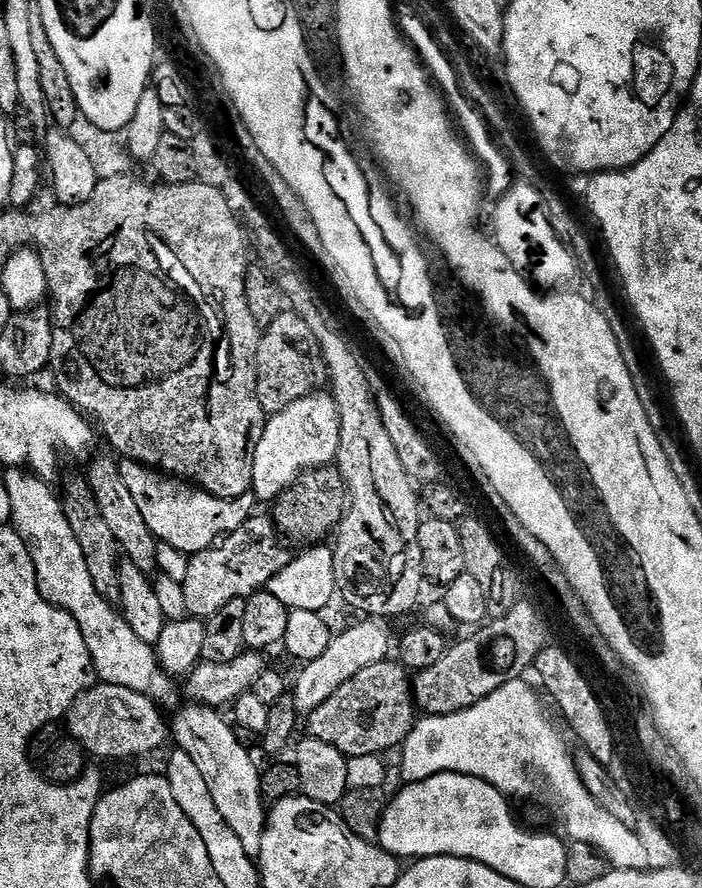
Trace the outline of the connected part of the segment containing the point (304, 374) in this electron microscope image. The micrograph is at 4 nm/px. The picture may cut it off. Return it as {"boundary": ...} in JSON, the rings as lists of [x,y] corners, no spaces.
{"boundary":[[[286,310],[274,322],[270,322],[264,329],[256,355],[256,393],[258,402],[262,402],[262,410],[265,414],[281,412],[286,406],[298,402],[302,398],[313,395],[317,390],[325,387],[323,377],[316,378],[316,364],[318,368],[318,352],[315,347],[303,348],[294,341],[284,341],[284,332],[292,340],[308,340],[310,333],[306,322],[301,316],[291,310]]]}

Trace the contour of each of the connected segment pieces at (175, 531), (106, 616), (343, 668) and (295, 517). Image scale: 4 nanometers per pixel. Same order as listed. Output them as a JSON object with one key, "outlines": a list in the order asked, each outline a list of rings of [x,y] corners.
{"outlines":[[[[121,459],[119,465],[122,482],[126,482],[146,526],[150,526],[161,545],[179,552],[195,554],[217,547],[225,536],[237,532],[257,511],[258,501],[252,491],[233,500],[223,500],[186,480],[139,464],[137,460]]],[[[23,467],[8,468],[2,478],[6,482],[6,494],[10,494],[10,524],[22,542],[26,542],[26,550],[30,550],[38,590],[46,602],[66,610],[74,622],[78,622],[97,677],[103,683],[126,686],[138,694],[146,694],[161,706],[167,706],[176,696],[177,681],[161,666],[155,647],[142,642],[142,638],[130,630],[117,605],[94,586],[90,566],[86,566],[86,557],[82,555],[82,546],[78,546],[78,538],[74,538],[70,522],[66,522],[61,497],[52,493],[53,485],[35,471]]],[[[360,618],[357,624],[350,625],[345,632],[337,631],[325,652],[318,658],[307,661],[301,667],[304,669],[296,676],[296,684],[294,680],[294,689],[290,695],[296,703],[297,713],[307,714],[318,710],[318,706],[322,706],[322,702],[326,702],[326,698],[330,698],[330,694],[334,694],[338,686],[346,686],[346,682],[350,682],[354,674],[366,670],[366,666],[374,666],[389,659],[391,652],[388,651],[391,648],[393,651],[394,636],[392,640],[388,624],[389,621],[384,618]]],[[[332,466],[309,469],[299,477],[280,497],[277,497],[272,513],[273,523],[283,537],[305,544],[321,543],[339,527],[347,511],[348,495],[339,469]]]]}

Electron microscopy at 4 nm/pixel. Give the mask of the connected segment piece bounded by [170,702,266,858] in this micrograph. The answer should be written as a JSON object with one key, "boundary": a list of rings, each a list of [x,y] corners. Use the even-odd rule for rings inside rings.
{"boundary":[[[191,702],[176,717],[170,720],[170,736],[175,747],[181,752],[190,754],[194,766],[206,778],[206,786],[210,789],[210,798],[214,798],[214,806],[218,806],[218,814],[226,818],[226,826],[238,834],[242,846],[246,846],[246,854],[259,857],[264,826],[266,823],[266,801],[260,793],[261,769],[252,761],[253,753],[238,743],[236,728],[220,717],[217,709]]]}

